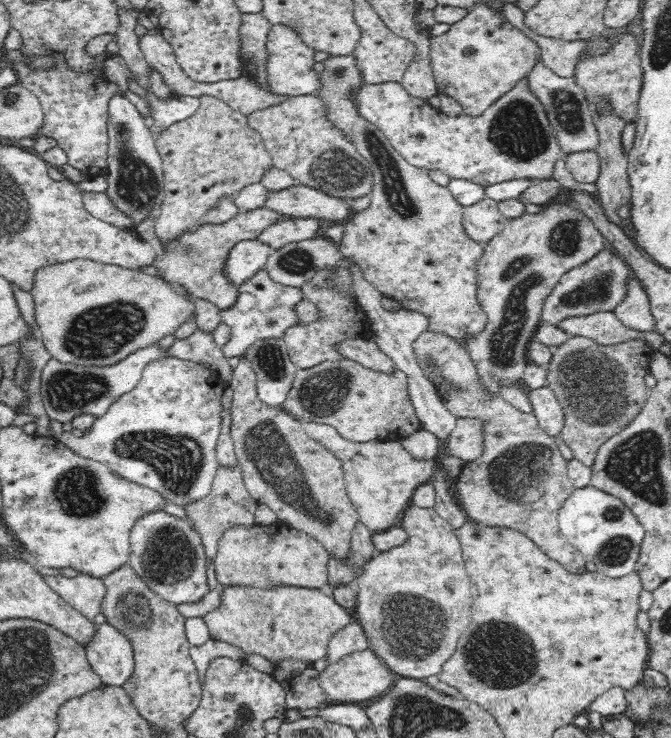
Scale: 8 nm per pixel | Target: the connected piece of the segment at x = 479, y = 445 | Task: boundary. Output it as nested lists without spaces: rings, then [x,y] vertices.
[[[457,418],[456,427],[446,442],[446,451],[466,463],[476,460],[484,450],[484,426],[477,418]]]

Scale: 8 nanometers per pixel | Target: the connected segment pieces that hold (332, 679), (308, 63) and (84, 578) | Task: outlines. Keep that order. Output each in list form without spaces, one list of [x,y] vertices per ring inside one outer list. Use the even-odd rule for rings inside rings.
[[[368,648],[362,652],[352,652],[342,660],[329,664],[319,674],[319,683],[330,702],[352,703],[382,696],[397,678],[398,675]]]
[[[276,24],[270,27],[266,50],[268,51],[265,71],[270,93],[296,97],[301,95],[315,95],[322,90],[320,73],[314,71],[314,50],[299,37],[299,34],[285,24]]]
[[[84,574],[66,578],[64,576],[43,576],[52,590],[82,616],[93,621],[101,612],[101,604],[107,588],[102,579]]]

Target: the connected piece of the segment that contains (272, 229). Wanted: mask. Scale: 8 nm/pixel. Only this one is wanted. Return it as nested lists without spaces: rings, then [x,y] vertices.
[[[314,217],[284,218],[264,229],[256,239],[277,249],[291,242],[314,238],[318,230],[320,230],[320,219]]]

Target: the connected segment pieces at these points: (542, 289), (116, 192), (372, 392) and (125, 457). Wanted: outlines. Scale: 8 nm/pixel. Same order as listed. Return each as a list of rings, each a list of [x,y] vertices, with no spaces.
[[[557,200],[552,203],[547,203],[543,206],[540,212],[536,213],[524,213],[522,216],[514,219],[507,219],[506,226],[494,237],[492,240],[489,240],[487,243],[483,244],[483,253],[482,256],[478,259],[476,270],[477,270],[477,286],[478,292],[477,298],[478,303],[484,309],[484,313],[486,313],[486,317],[488,317],[488,324],[486,324],[486,328],[484,331],[480,332],[480,334],[474,334],[474,336],[468,337],[464,342],[464,348],[468,352],[470,359],[472,359],[472,363],[474,367],[476,367],[476,371],[479,376],[479,383],[482,388],[485,388],[489,394],[499,394],[500,386],[502,383],[514,383],[521,384],[520,380],[522,379],[522,374],[524,374],[524,370],[527,368],[530,361],[527,359],[527,349],[528,344],[533,338],[536,330],[539,328],[541,323],[541,313],[544,307],[545,301],[550,297],[552,291],[555,290],[557,283],[559,280],[573,268],[588,262],[593,256],[596,256],[597,252],[600,252],[602,249],[607,247],[605,236],[595,227],[595,224],[588,218],[582,211],[576,208],[572,203],[568,200]]]
[[[114,94],[108,100],[108,168],[105,171],[106,193],[114,205],[132,218],[138,225],[148,217],[155,216],[165,197],[163,162],[155,137],[150,132],[148,120],[126,99]]]
[[[346,359],[298,369],[282,408],[302,423],[332,426],[352,442],[398,441],[422,430],[402,371],[384,374]]]
[[[175,357],[154,360],[144,368],[141,379],[129,393],[120,396],[106,413],[96,417],[90,432],[80,437],[71,432],[62,432],[57,438],[76,454],[104,463],[129,481],[160,493],[168,502],[184,506],[204,498],[210,492],[219,469],[216,447],[222,432],[224,390],[218,373],[196,362]]]

